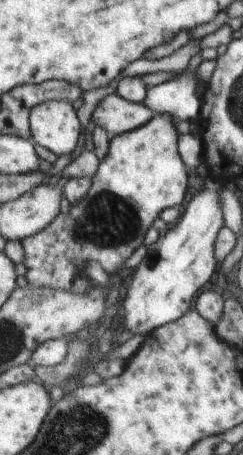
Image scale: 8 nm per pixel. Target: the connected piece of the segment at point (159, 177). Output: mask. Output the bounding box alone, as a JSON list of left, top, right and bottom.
[21,114,190,291]

